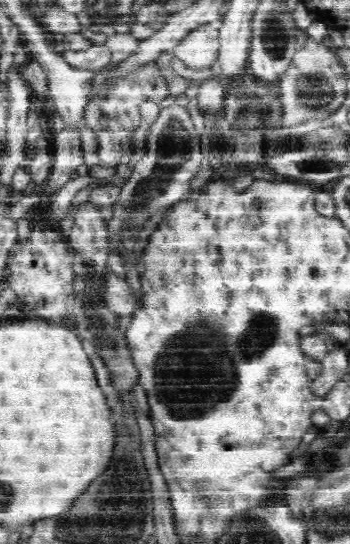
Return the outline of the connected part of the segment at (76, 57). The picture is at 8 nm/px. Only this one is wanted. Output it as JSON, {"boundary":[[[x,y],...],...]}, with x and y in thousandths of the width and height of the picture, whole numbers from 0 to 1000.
{"boundary":[[[309,79],[266,81],[246,92],[183,94],[180,108],[206,121],[234,129],[289,131],[320,119],[320,90]]]}

